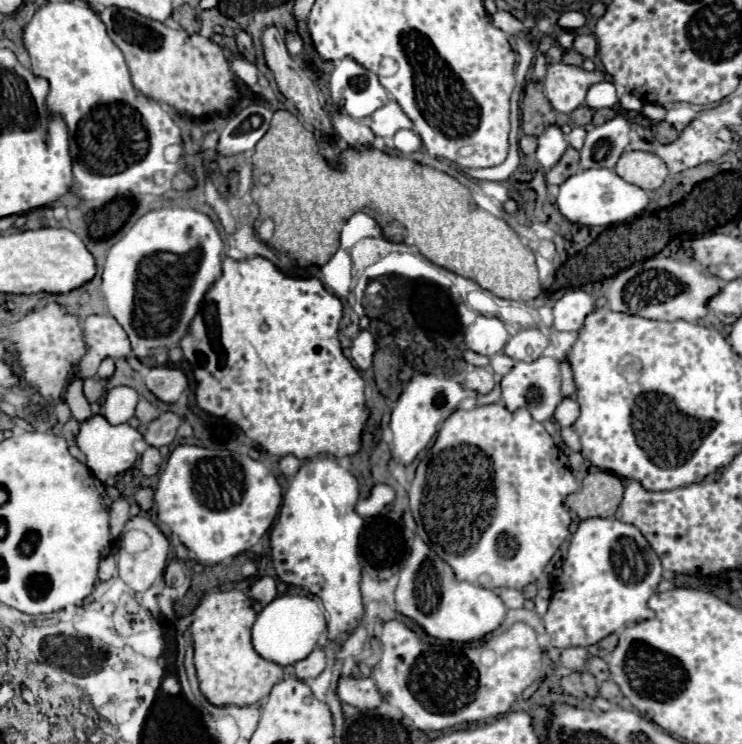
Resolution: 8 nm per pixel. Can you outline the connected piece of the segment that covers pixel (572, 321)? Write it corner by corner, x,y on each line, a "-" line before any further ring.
568,291
554,305
554,329
558,331
580,331
586,315
596,309
594,297
584,291

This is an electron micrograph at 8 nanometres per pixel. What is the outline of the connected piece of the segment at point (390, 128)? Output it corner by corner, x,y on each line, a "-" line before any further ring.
388,101
384,107
374,111
370,119
372,119
370,129
382,139
390,139
394,137
396,131
412,127
412,121
408,121
406,113
400,109
396,101

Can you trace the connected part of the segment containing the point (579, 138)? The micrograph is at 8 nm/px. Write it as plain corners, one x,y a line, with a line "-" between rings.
572,127
572,131
566,135
568,143
574,147
574,149
582,149
584,145
584,139
586,139
586,129
584,127

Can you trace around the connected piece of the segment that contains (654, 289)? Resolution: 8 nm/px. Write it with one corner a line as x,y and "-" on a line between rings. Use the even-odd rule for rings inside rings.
656,255
638,261
628,269
620,271
618,275
614,275
610,279
606,299
608,299
608,309
626,315
640,315
646,319
662,319
662,321
678,321
678,319
698,321
708,313
706,309
708,297
714,297
718,291
720,291
718,279
702,273
696,265
-
636,295
638,301
644,305
638,305
638,309
632,311
632,297

